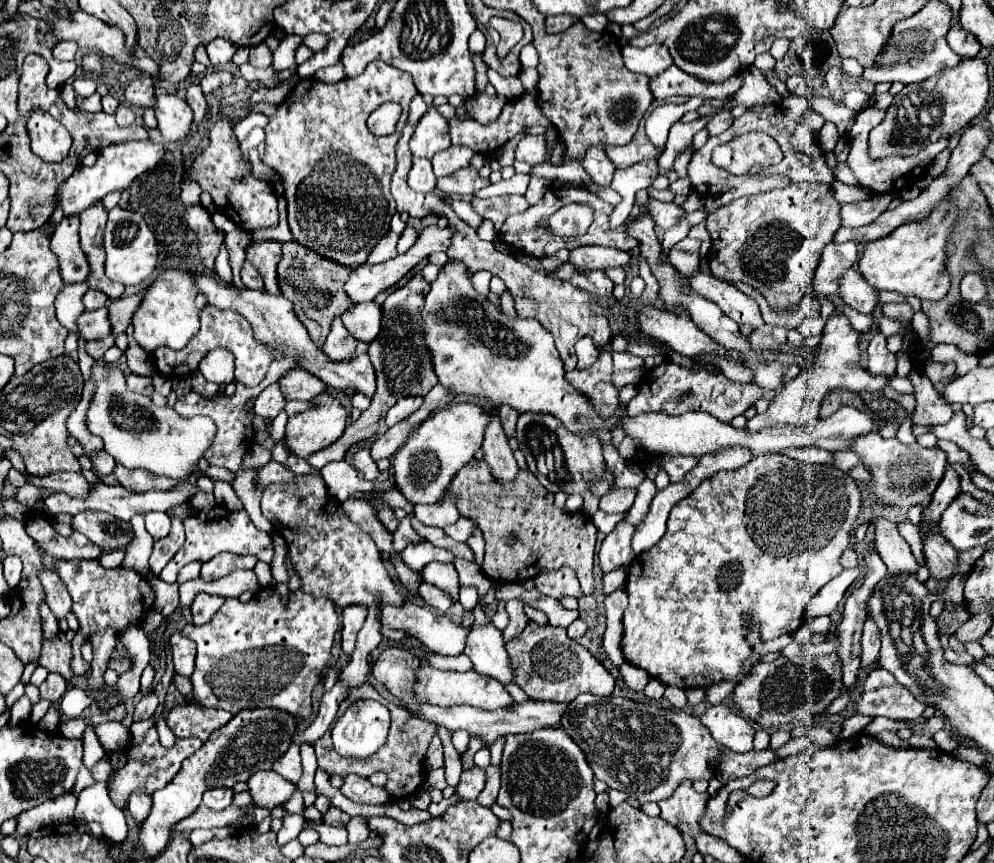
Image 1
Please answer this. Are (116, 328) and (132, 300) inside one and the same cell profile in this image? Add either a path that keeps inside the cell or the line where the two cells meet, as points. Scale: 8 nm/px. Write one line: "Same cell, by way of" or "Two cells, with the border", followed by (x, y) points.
Same cell, by way of (122, 314)

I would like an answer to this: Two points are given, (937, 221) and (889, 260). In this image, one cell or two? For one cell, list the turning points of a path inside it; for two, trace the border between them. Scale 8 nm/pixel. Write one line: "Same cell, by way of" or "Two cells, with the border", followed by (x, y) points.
Same cell, by way of (895, 261)

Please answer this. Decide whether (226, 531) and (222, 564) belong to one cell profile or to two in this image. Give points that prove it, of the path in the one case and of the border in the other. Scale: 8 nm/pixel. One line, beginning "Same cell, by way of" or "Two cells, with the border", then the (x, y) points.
Two cells, with the border (203, 563), (214, 559), (220, 554), (240, 556), (249, 554), (255, 555), (258, 560)

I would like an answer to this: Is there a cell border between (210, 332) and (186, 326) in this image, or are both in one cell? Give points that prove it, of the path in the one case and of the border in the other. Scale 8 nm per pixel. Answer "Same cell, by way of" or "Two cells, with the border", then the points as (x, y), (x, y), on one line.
Two cells, with the border (152, 352), (164, 346), (169, 346), (174, 350), (183, 349), (199, 332), (200, 314), (208, 304)

